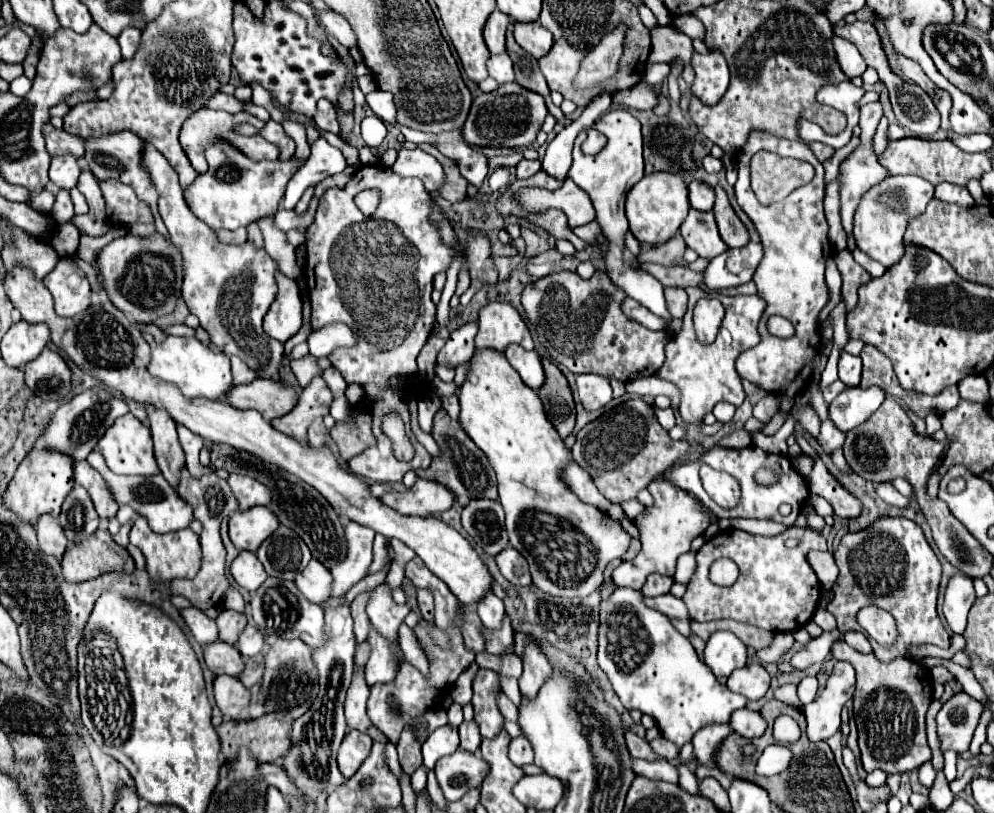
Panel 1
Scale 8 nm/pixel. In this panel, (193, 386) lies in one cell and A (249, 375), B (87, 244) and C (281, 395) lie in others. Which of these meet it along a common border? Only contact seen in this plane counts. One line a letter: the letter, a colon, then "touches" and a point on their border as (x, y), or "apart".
A: touches (231, 369)
B: apart
C: touches (229, 391)

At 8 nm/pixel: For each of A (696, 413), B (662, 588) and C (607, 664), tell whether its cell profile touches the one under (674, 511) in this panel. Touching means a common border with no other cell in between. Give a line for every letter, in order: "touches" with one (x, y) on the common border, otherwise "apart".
A: apart
B: touches (656, 573)
C: touches (629, 586)

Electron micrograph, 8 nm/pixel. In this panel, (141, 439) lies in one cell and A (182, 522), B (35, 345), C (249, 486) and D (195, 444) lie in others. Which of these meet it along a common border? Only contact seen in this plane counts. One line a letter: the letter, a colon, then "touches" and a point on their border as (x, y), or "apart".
A: touches (136, 474)
B: apart
C: apart
D: apart

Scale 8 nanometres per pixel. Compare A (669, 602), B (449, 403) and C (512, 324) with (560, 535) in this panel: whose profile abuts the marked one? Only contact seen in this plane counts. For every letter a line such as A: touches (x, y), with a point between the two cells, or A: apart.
A: apart
B: touches (459, 406)
C: touches (490, 349)

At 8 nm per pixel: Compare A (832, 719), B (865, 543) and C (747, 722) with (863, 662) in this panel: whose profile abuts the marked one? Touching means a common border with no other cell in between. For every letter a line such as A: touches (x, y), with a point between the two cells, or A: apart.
A: touches (854, 673)
B: touches (887, 661)
C: apart

